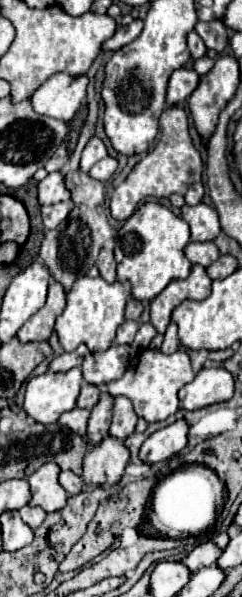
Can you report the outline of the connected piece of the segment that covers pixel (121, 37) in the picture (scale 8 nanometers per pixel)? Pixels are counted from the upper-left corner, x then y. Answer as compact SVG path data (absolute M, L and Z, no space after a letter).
M134 19L130 25L120 27L120 29L102 45L102 49L112 49L112 51L116 51L116 49L124 47L126 43L134 41L134 39L140 35L142 27L144 27L144 21L142 21L142 19Z

